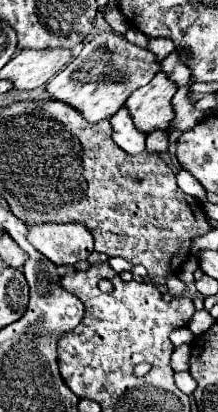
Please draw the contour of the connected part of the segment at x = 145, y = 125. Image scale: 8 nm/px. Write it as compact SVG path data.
M162 70L146 86L134 90L126 100L126 108L130 110L134 124L142 132L166 130L174 120L172 96L176 90L176 82L172 82Z

